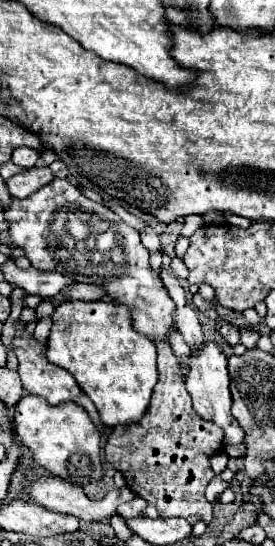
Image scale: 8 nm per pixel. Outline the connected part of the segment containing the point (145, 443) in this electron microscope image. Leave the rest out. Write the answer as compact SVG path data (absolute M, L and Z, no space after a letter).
M155 341L155 345L159 381L153 389L149 411L137 425L119 425L113 429L105 443L105 457L125 475L127 487L155 505L161 517L183 517L191 525L199 519L209 523L213 507L205 499L205 485L215 473L207 457L223 447L223 433L193 411L169 341Z

